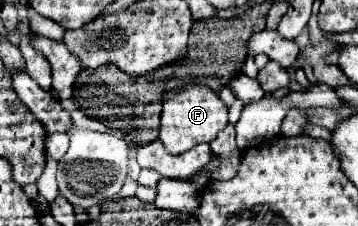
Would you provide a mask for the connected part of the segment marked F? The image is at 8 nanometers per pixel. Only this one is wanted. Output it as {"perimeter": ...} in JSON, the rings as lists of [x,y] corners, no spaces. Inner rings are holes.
{"perimeter":[[[192,84],[176,92],[170,92],[168,98],[164,100],[158,140],[170,154],[182,154],[184,150],[190,150],[202,142],[212,142],[218,136],[218,132],[226,128],[226,124],[228,124],[228,106],[220,100],[220,96],[212,92],[208,86]]]}

